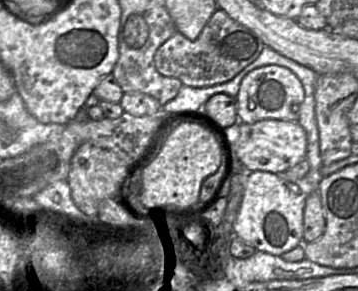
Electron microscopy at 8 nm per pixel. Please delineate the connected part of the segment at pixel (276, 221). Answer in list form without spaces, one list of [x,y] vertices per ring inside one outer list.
[[[259,170],[247,173],[242,201],[233,223],[234,235],[253,246],[257,251],[275,256],[281,256],[294,249],[303,242],[303,212],[306,198],[313,191],[319,191],[319,183],[323,177],[319,172],[309,170],[303,178],[290,182],[277,173]]]

